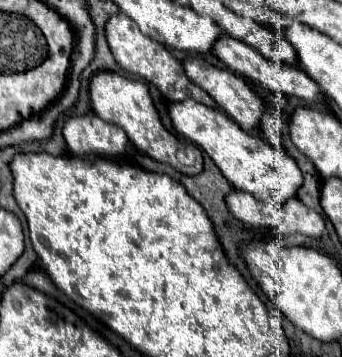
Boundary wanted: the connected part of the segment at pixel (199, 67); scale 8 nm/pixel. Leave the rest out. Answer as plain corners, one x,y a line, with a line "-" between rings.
190,57
190,59
186,59
186,61
184,61
184,71
186,71
186,75
190,75
190,79
192,79
196,85
200,85
210,97
214,97
216,103
218,103
244,131
248,131
248,133
258,131
260,121
262,121
264,113
266,113
266,105
264,105
264,101
248,87
248,83
246,83
242,77
238,77
236,73
232,73
232,71
228,71
228,69
220,69
220,67
208,63
208,61
200,59
200,57

